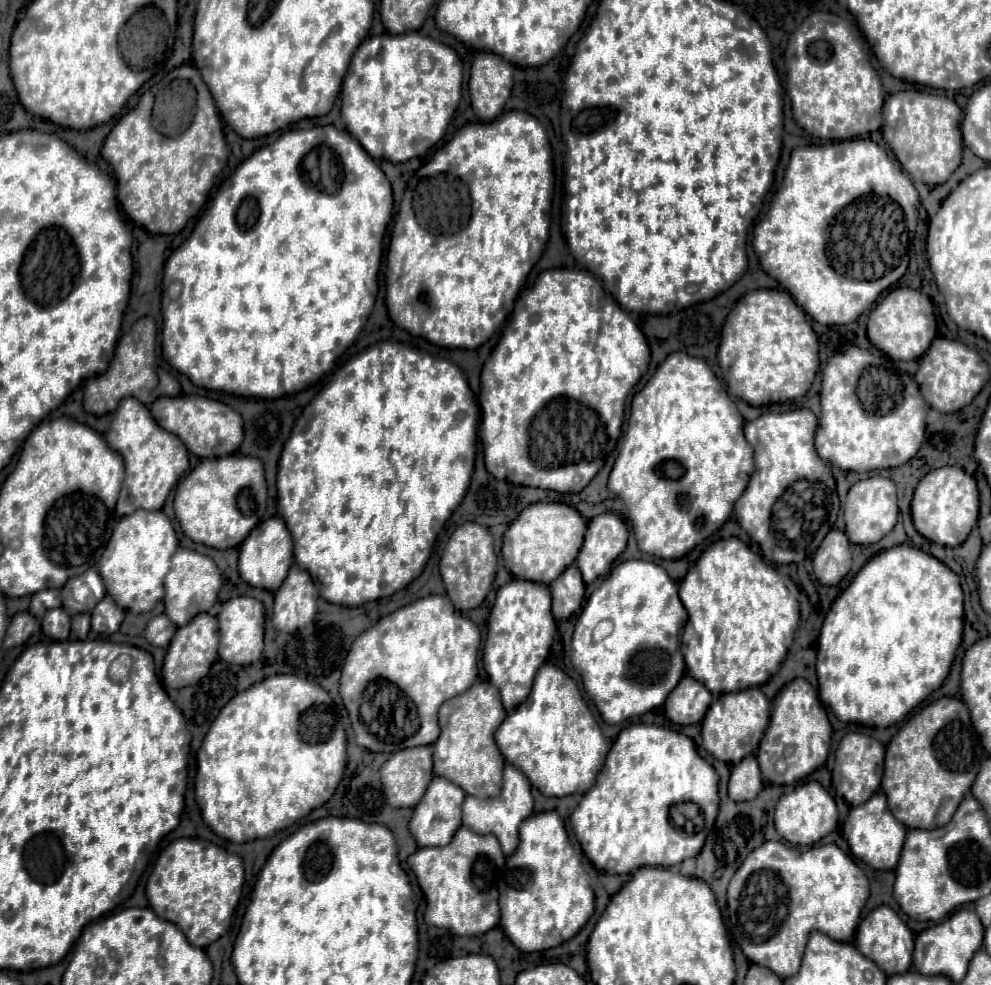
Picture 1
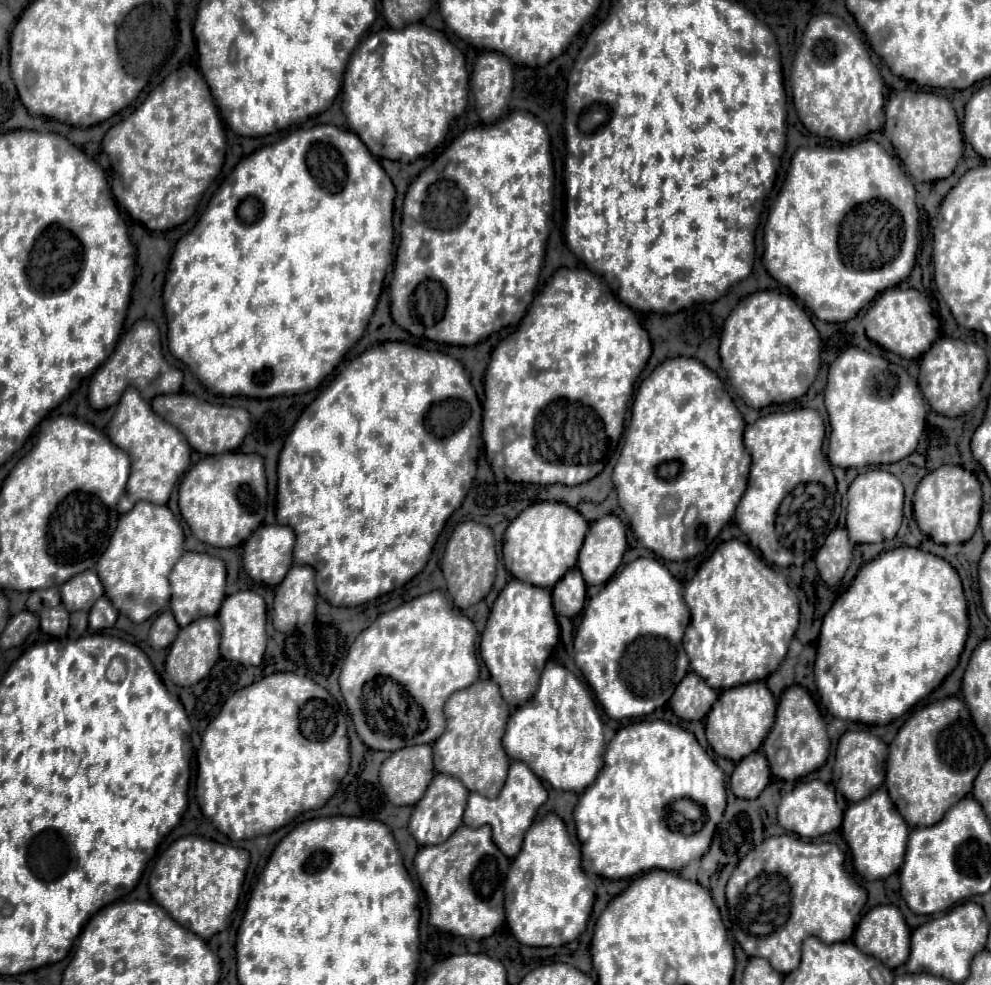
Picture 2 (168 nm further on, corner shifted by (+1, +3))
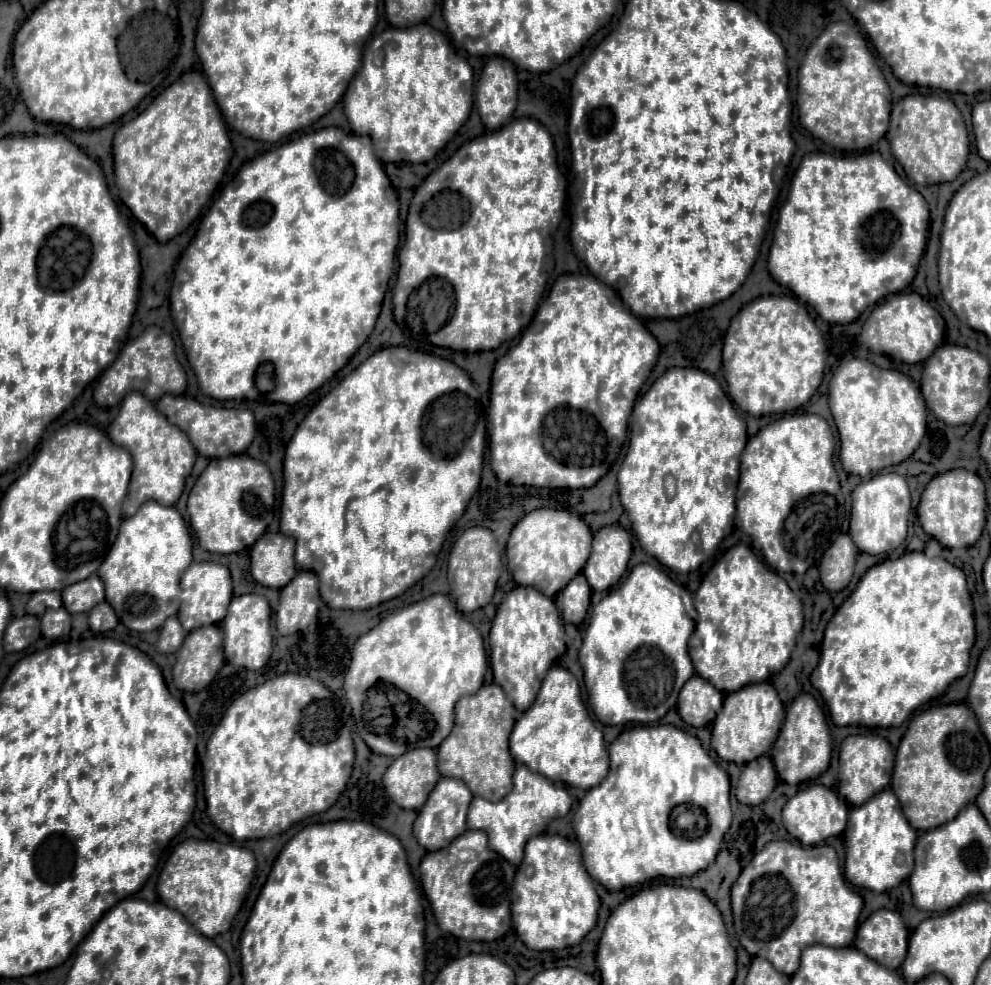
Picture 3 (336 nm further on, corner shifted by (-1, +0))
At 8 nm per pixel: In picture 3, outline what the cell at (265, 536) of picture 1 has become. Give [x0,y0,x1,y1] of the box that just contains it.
[251,532,297,588]

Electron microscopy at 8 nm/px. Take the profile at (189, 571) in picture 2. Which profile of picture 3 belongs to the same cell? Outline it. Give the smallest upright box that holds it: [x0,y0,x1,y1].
[179,562,233,632]

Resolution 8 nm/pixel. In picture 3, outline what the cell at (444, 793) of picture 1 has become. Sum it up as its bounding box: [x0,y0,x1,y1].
[413,778,473,852]

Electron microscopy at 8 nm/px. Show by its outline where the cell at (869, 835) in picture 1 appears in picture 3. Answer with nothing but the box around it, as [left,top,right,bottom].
[843,782,917,892]

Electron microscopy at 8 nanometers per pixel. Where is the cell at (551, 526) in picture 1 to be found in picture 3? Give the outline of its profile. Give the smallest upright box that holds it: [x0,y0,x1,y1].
[507,508,593,596]

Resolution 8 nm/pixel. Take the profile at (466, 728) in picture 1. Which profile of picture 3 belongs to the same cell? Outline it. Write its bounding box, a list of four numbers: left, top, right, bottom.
[439,684,515,802]

